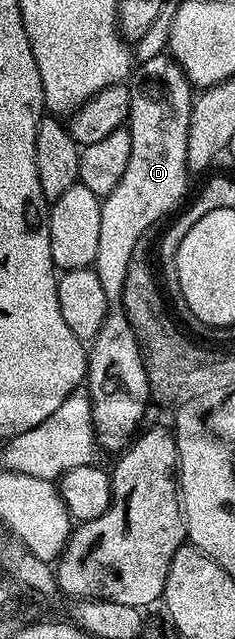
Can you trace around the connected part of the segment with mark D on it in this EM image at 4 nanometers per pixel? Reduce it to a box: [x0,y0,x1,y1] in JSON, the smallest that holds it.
[92,53,196,303]

